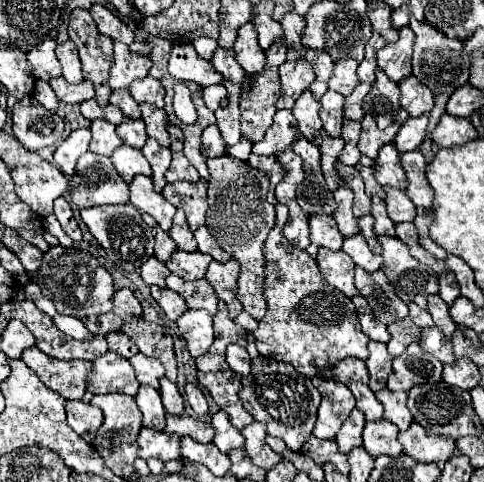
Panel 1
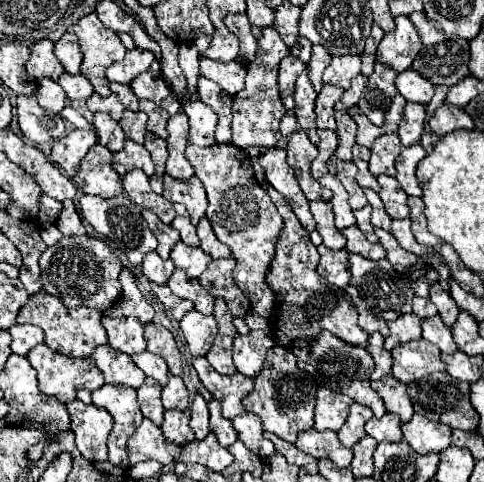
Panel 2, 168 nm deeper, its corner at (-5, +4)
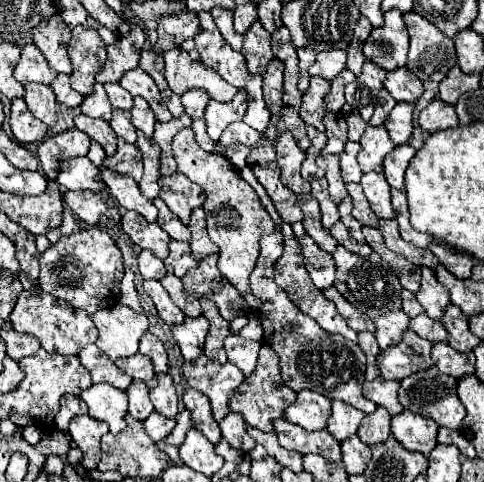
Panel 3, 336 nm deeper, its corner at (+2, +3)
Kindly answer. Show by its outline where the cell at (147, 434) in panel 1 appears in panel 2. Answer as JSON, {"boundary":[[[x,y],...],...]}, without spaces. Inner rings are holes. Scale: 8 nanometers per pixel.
{"boundary":[[[143,420],[141,426],[133,432],[133,436],[127,442],[129,448],[129,462],[137,464],[143,460],[157,460],[163,466],[169,466],[173,458],[181,452],[179,444],[167,442],[161,434],[161,428],[157,428],[151,420]]]}

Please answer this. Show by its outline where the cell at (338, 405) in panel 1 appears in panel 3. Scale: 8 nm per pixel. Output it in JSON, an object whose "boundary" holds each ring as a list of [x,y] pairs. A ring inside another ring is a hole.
{"boundary":[[[300,391],[296,401],[284,409],[284,417],[306,431],[326,429],[330,417],[330,399],[314,391]]]}

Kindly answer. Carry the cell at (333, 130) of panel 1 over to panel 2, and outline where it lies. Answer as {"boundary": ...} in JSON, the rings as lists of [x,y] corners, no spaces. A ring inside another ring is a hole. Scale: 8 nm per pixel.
{"boundary":[[[325,84],[317,96],[317,128],[329,128],[335,132],[335,102],[343,96],[343,90],[331,84]]]}

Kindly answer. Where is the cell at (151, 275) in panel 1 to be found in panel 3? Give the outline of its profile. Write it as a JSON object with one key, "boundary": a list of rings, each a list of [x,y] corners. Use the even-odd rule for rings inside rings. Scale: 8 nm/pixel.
{"boundary":[[[142,251],[138,255],[138,271],[144,279],[162,279],[166,275],[164,263],[150,251]]]}

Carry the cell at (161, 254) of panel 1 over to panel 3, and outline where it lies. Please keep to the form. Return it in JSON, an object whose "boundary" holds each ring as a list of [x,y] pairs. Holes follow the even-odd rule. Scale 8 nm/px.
{"boundary":[[[126,211],[122,215],[122,229],[142,249],[152,251],[160,259],[168,257],[170,235],[158,223],[148,223],[142,219],[142,215],[134,211]]]}

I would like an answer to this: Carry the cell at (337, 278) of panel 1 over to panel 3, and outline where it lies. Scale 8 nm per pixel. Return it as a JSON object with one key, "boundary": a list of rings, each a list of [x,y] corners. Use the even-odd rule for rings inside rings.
{"boundary":[[[304,235],[302,239],[298,239],[300,247],[302,247],[302,255],[304,255],[304,265],[314,281],[314,285],[318,289],[326,289],[332,287],[334,283],[334,259],[330,253],[322,251],[310,235]]]}

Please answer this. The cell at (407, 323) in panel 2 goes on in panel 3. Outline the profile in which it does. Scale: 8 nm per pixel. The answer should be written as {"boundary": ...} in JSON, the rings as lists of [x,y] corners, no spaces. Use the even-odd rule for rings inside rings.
{"boundary":[[[392,311],[388,315],[376,317],[374,319],[374,325],[376,325],[374,337],[376,337],[380,349],[384,351],[386,347],[400,343],[402,333],[408,329],[408,323],[410,323],[410,317],[404,311]]]}

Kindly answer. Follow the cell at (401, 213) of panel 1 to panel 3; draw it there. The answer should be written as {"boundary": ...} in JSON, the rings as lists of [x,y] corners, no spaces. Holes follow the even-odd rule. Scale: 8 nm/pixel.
{"boundary":[[[366,173],[362,175],[360,185],[364,187],[364,195],[376,213],[378,219],[394,219],[394,209],[390,203],[390,185],[386,183],[384,173]]]}

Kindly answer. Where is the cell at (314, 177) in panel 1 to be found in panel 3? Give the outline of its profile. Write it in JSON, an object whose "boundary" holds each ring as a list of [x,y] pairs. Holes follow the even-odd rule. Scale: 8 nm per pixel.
{"boundary":[[[282,131],[276,139],[276,153],[278,153],[278,165],[282,169],[282,183],[298,193],[310,193],[310,183],[306,183],[300,177],[300,165],[302,159],[306,157],[306,153],[298,147],[298,143],[294,141],[290,131]]]}

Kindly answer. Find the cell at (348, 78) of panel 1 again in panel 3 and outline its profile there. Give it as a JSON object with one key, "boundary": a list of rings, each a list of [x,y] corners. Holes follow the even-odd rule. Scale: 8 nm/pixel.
{"boundary":[[[332,49],[316,55],[314,65],[310,65],[310,75],[320,75],[324,79],[334,79],[342,69],[346,69],[346,51]]]}

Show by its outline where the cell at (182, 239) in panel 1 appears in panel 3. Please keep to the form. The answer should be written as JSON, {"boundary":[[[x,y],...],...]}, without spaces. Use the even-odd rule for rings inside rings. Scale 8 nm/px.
{"boundary":[[[156,197],[154,201],[152,201],[156,207],[158,207],[158,225],[172,237],[172,239],[176,239],[176,241],[190,241],[190,229],[166,207],[166,203],[160,199],[160,197]]]}

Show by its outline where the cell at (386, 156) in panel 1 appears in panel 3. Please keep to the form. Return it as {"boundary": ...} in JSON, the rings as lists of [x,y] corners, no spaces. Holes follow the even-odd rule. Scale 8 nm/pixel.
{"boundary":[[[368,127],[360,139],[360,153],[358,153],[358,163],[362,173],[368,171],[382,171],[382,161],[384,157],[396,147],[390,137],[386,127]]]}

